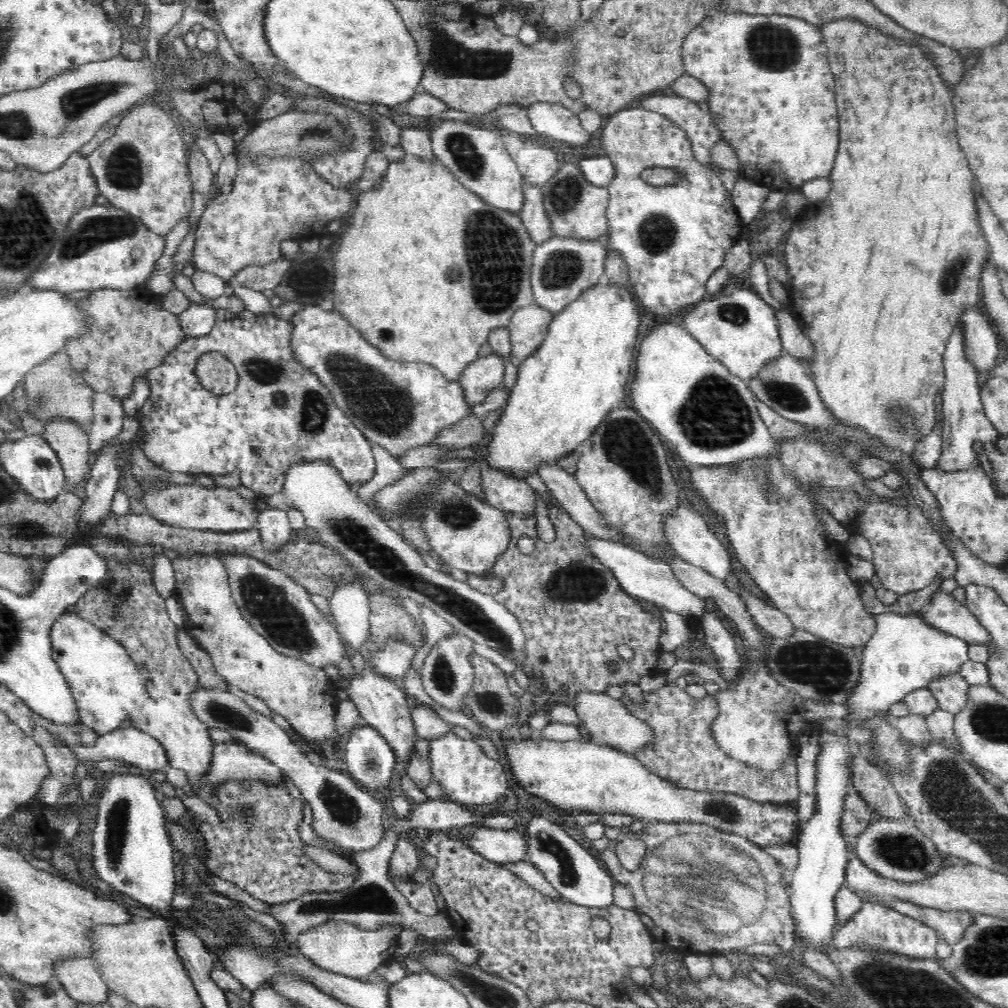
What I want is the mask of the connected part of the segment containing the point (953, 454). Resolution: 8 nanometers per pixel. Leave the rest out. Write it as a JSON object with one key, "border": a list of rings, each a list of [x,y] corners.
{"border":[[[957,328],[947,341],[942,354],[944,366],[944,384],[942,386],[943,398],[943,444],[942,453],[934,468],[938,472],[958,472],[970,468],[979,453],[974,451],[974,442],[995,442],[998,440],[997,433],[993,430],[992,423],[986,418],[983,404],[981,403],[977,369],[968,361],[964,352],[964,342]]]}

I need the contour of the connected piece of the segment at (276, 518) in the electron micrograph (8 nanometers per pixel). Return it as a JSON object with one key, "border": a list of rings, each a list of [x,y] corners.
{"border":[[[262,507],[258,519],[258,529],[263,538],[263,544],[268,548],[282,546],[282,544],[288,542],[290,532],[292,532],[288,513],[278,508]]]}

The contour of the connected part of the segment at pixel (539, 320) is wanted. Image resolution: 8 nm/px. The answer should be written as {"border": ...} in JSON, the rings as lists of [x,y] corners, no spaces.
{"border":[[[536,302],[520,308],[507,329],[513,355],[521,361],[528,358],[544,341],[554,318],[556,314]]]}

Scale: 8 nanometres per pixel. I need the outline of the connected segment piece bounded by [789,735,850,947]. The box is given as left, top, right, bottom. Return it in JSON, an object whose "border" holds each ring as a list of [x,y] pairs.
{"border":[[[823,735],[823,741],[821,742],[821,753],[817,757],[818,769],[818,816],[812,818],[801,834],[800,840],[796,845],[798,851],[800,851],[799,865],[789,872],[789,890],[791,895],[789,896],[789,902],[791,902],[791,908],[793,909],[792,916],[796,921],[796,927],[799,928],[799,932],[811,940],[814,944],[818,944],[821,947],[825,943],[830,943],[832,940],[832,934],[834,933],[832,927],[834,927],[836,918],[834,911],[834,894],[838,892],[838,889],[846,884],[847,868],[849,867],[849,852],[850,849],[846,846],[844,837],[840,837],[840,831],[838,831],[838,823],[840,823],[840,812],[842,811],[843,799],[848,794],[847,789],[849,783],[847,782],[848,773],[844,770],[845,756],[850,755],[846,753],[846,748],[850,742],[846,739],[837,738],[837,736],[830,737]]]}

